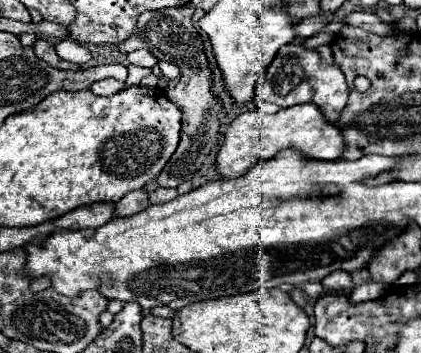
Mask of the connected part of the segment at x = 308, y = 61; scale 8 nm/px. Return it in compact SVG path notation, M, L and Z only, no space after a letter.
M295 41L277 51L275 59L263 71L257 83L255 97L279 107L291 107L295 103L315 103L323 111L327 121L335 123L347 103L347 83L343 71L337 67L337 63L333 63L333 51L329 45L305 49L303 43Z

